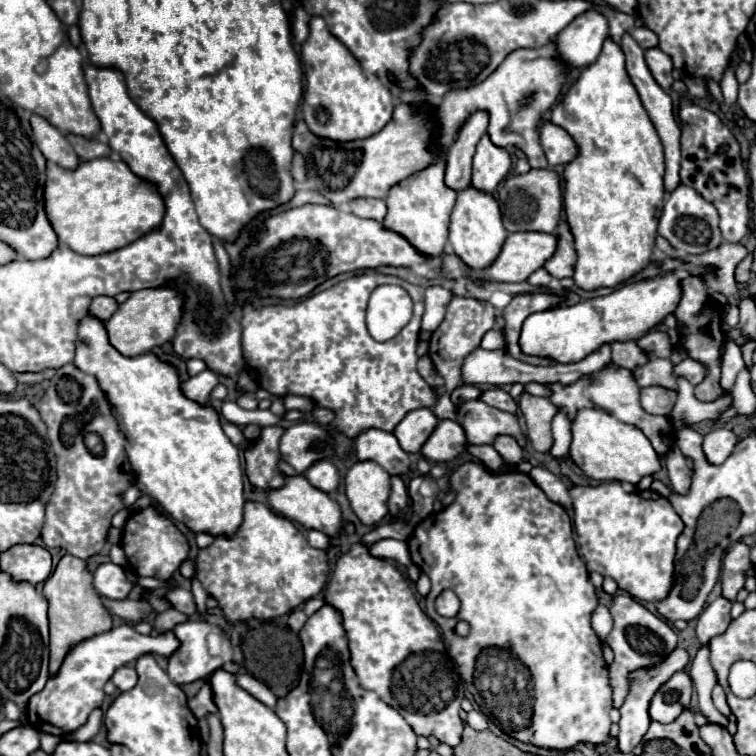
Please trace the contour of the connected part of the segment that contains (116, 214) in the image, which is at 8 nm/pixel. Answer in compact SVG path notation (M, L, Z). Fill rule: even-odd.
M96 157L90 161L80 161L80 165L72 169L64 169L52 161L46 163L46 185L44 185L44 211L48 213L48 221L58 235L58 241L68 245L72 251L80 255L102 255L116 251L154 227L162 223L164 217L164 201L154 185L136 177L124 161L114 161L108 157Z

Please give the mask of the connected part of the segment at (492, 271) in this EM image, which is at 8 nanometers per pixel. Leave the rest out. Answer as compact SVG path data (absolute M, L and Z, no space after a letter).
M510 233L498 259L484 269L480 279L518 283L526 281L536 269L554 255L558 237L554 233Z

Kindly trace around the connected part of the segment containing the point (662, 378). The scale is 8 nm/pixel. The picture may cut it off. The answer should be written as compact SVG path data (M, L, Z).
M652 359L646 365L634 369L634 379L640 387L660 385L660 387L678 391L678 385L672 373L672 363L668 359Z

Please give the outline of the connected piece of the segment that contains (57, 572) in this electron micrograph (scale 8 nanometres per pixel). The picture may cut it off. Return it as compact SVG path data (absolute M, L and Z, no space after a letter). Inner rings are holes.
M64 555L54 567L48 581L44 581L44 597L48 599L48 621L50 621L50 673L54 675L64 661L66 653L86 637L94 637L112 629L112 619L100 601L92 585L92 573L84 559Z

